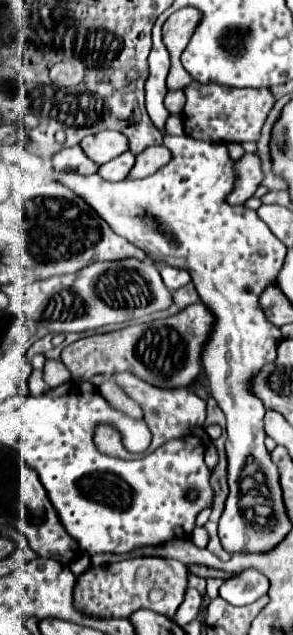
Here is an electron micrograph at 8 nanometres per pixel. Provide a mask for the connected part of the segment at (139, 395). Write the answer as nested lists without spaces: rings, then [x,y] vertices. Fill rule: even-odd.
[[[131,373],[95,375],[95,379],[93,379],[95,387],[103,385],[103,381],[107,381],[107,379],[117,383],[143,409],[143,417],[147,421],[147,427],[153,433],[153,441],[147,449],[148,454],[155,451],[157,447],[161,447],[163,443],[171,441],[171,439],[181,439],[181,437],[189,435],[191,427],[203,425],[203,421],[205,421],[205,401],[201,397],[197,397],[191,389],[159,389],[159,387],[153,387],[153,385],[141,381],[139,377],[135,377]]]

